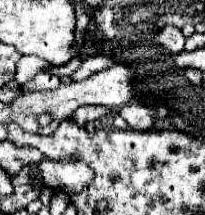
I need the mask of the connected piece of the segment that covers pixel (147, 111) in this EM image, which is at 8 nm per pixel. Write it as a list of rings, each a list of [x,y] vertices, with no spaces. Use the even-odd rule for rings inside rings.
[[[129,104],[119,110],[119,116],[133,128],[133,130],[149,130],[155,124],[155,112],[149,106]]]

